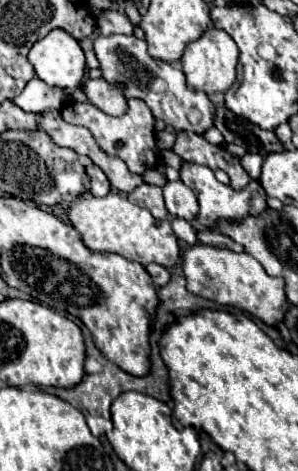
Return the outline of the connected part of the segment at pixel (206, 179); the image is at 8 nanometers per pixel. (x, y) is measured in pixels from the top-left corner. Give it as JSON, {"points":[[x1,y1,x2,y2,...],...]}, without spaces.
{"points":[[185,163,183,169,179,171,181,173,181,181,197,195,199,199,199,213,197,213,197,225,203,225,207,229,217,229,219,221,225,219,225,221,241,221,249,215,261,215,265,213,269,207,267,207,267,195,261,187,259,181,249,181,249,185,241,191,235,191,231,185,223,185,215,179,213,171,209,167,203,167,203,165,191,165,191,163]]}

